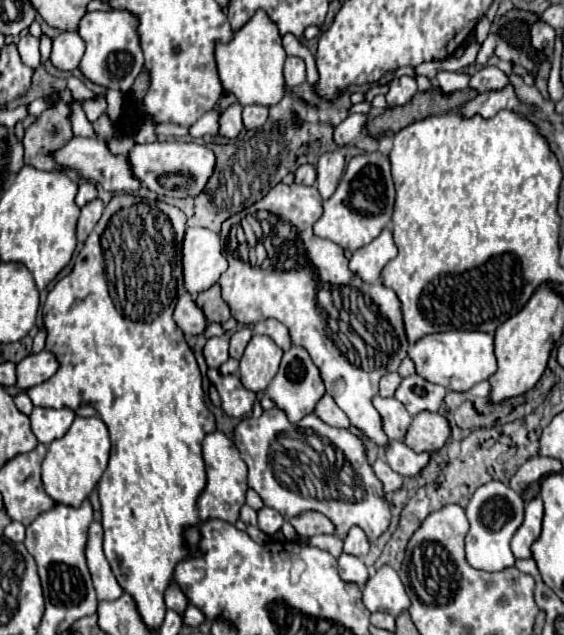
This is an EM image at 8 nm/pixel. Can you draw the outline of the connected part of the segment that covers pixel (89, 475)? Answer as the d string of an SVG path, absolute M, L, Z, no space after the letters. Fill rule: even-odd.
M76 417L72 427L62 439L48 445L46 459L42 463L42 483L46 493L56 501L70 507L78 507L100 481L108 465L110 437L100 417Z

